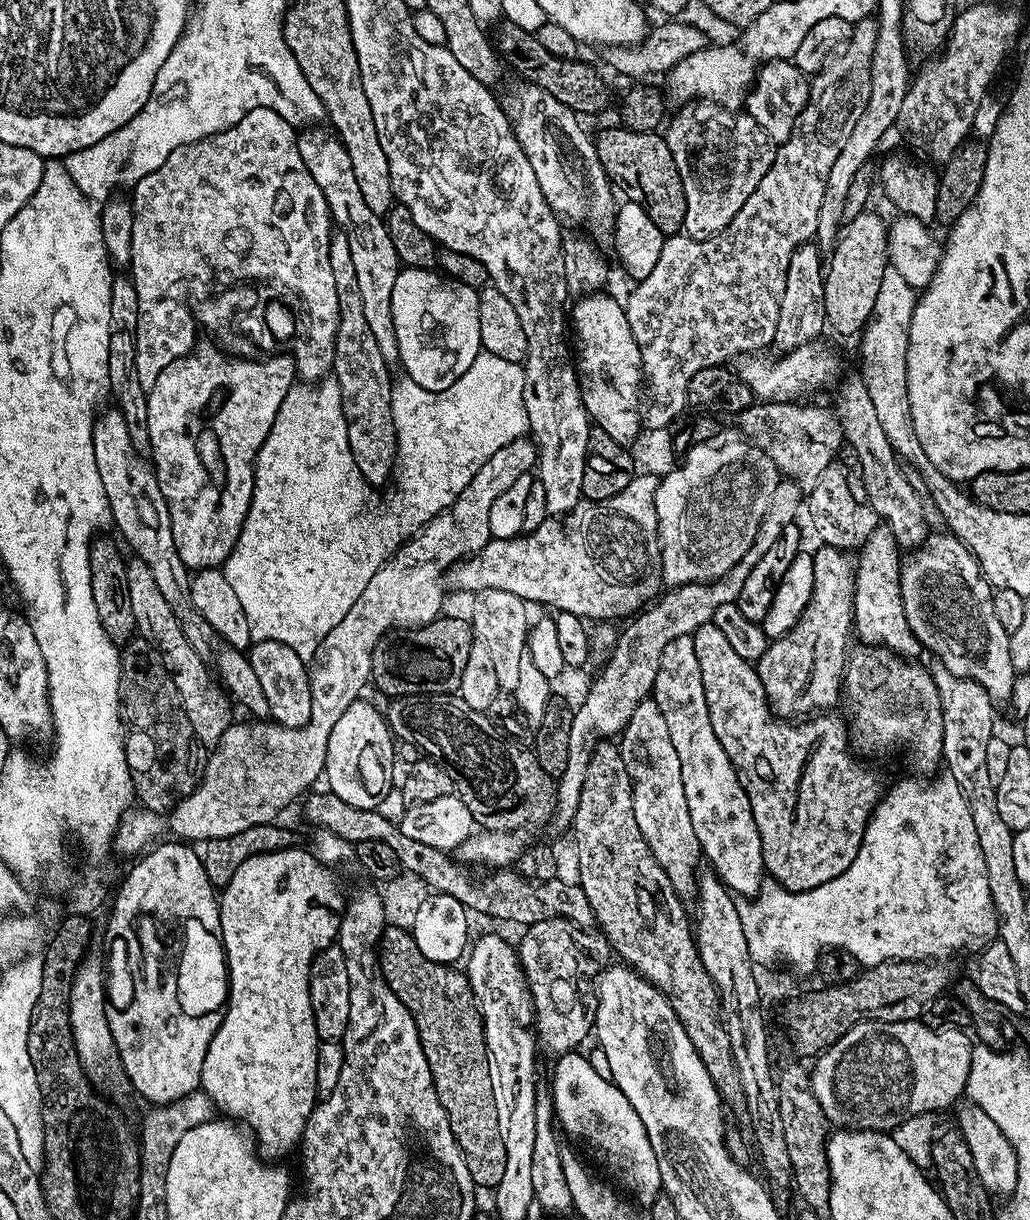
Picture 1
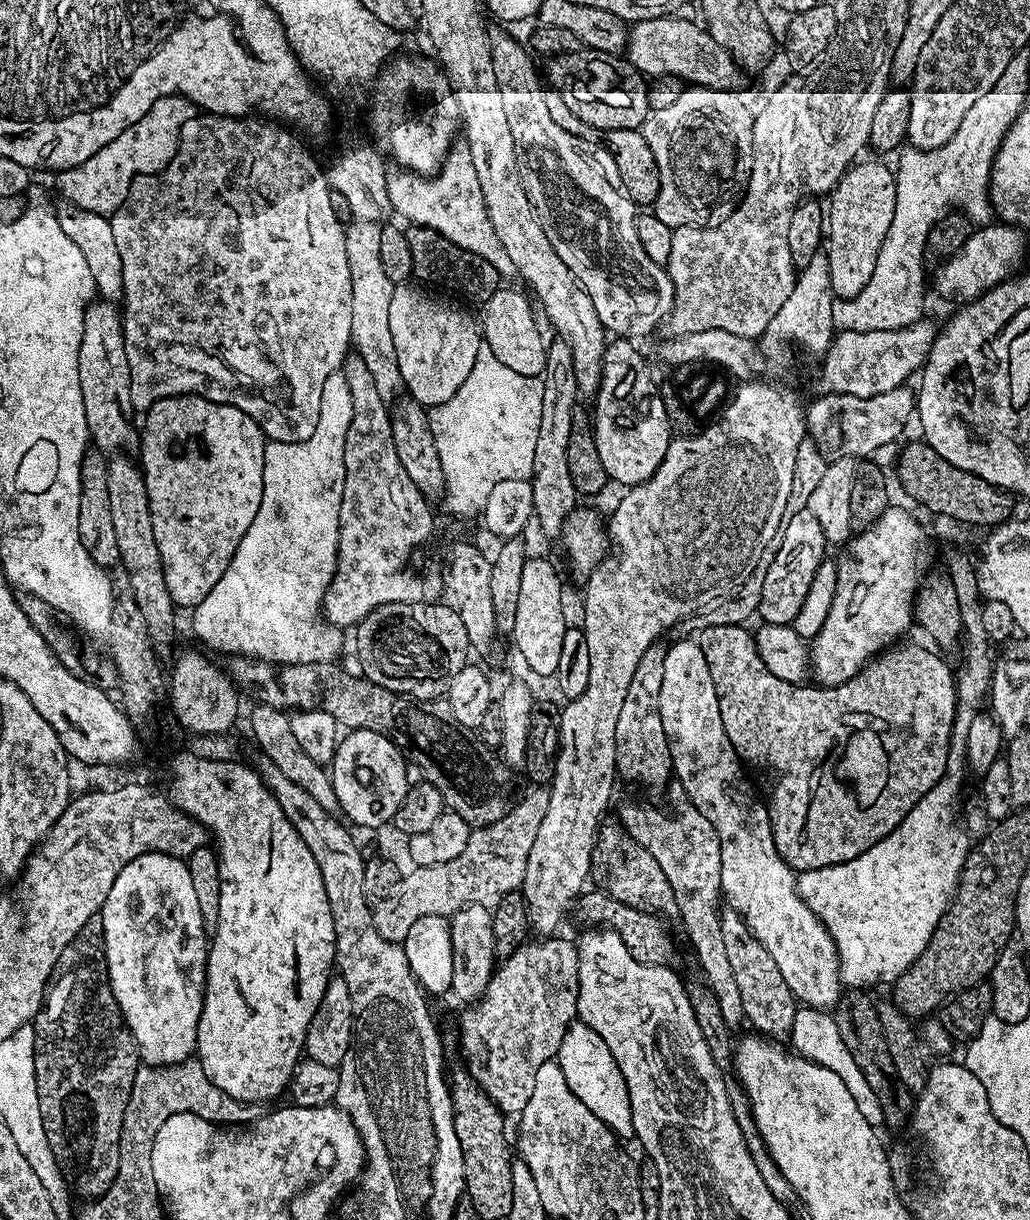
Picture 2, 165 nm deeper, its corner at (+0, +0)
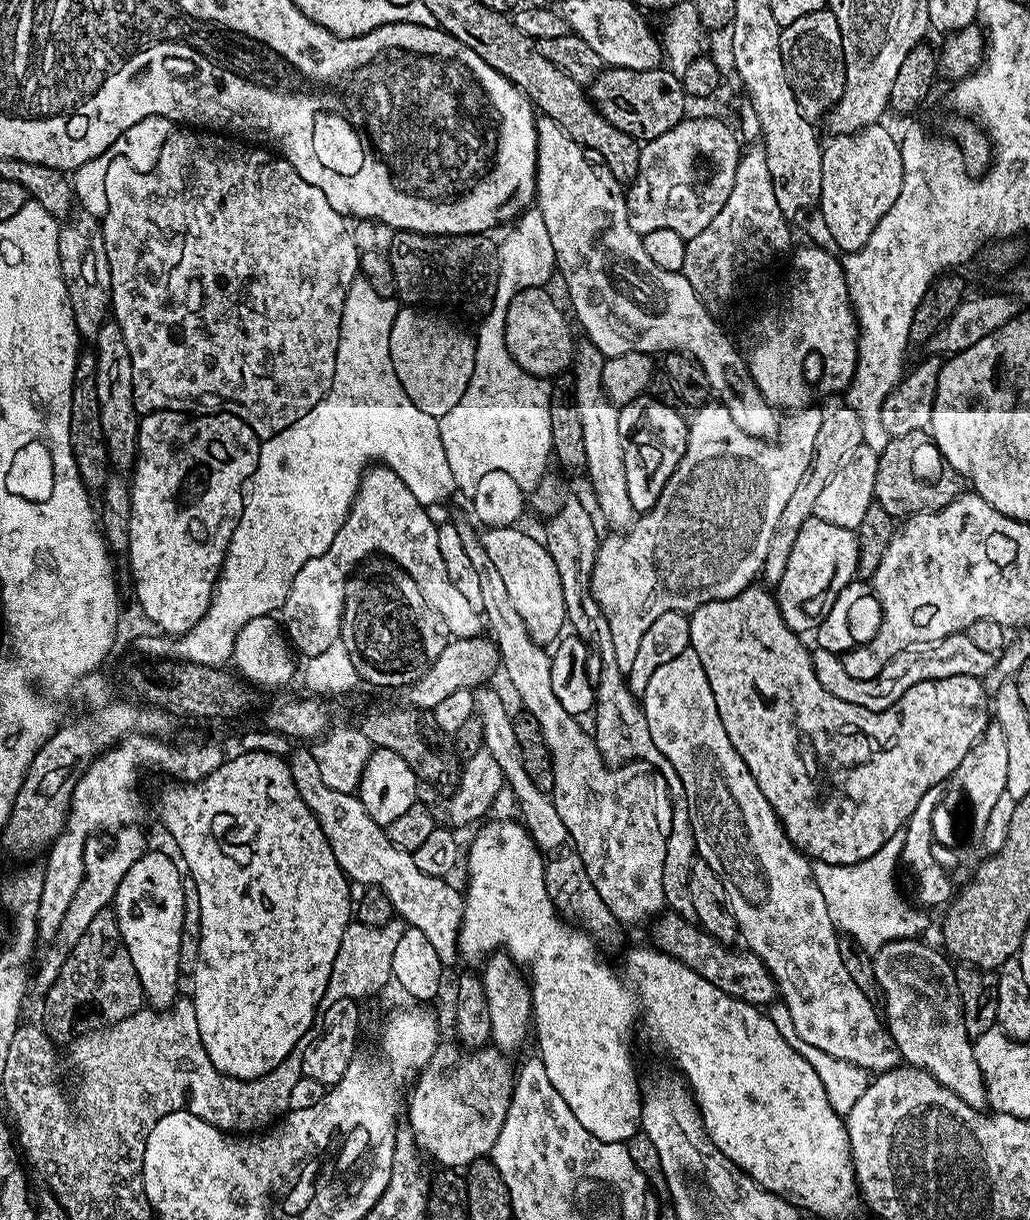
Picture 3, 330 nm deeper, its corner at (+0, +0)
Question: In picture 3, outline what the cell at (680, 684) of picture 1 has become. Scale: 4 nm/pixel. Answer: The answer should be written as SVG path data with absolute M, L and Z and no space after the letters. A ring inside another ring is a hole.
M689 646L686 650L682 650L682 654L678 654L678 658L670 658L670 662L662 662L662 666L658 666L658 670L654 670L654 675L650 677L650 683L646 685L642 697L642 707L655 746L658 746L662 754L670 760L671 766L674 766L678 772L678 777L682 780L682 786L686 786L686 798L689 808L692 809L692 829L694 830L699 859L705 860L710 866L710 870L714 870L714 874L718 874L718 878L722 878L722 886L726 886L726 898L730 898L730 910L734 914L739 931L742 933L742 940L748 943L745 944L747 951L762 958L762 962L766 962L766 966L776 980L779 999L782 1001L783 1007L790 1010L790 1018L794 1018L794 1030L798 1030L798 1038L802 1038L802 1042L814 1046L825 1057L833 1056L836 1060L845 1060L848 1063L845 1065L855 1066L869 1074L888 1072L897 1067L901 1063L900 1052L896 1048L894 1038L888 1033L887 1023L882 1019L877 1005L875 1008L868 1001L867 994L860 989L859 982L852 977L851 970L844 965L844 956L840 953L839 938L841 939L841 937L838 935L836 924L830 918L826 898L822 898L822 890L818 890L818 882L812 873L813 861L792 844L792 839L784 832L784 827L780 824L776 811L772 809L770 802L766 802L766 794L762 794L762 790L758 790L758 782L754 782L754 774L750 774L750 770L746 766L746 762L742 762L738 750L734 750L734 742L730 742L730 734L726 734L726 726L722 726L722 718L718 718L718 706L714 706L714 690L710 690L706 670L702 670L702 661L692 647Z

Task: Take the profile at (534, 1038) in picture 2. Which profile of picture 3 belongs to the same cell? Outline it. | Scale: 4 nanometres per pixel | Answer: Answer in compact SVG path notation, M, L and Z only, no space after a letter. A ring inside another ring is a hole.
M451 1043L436 1045L428 1065L413 1083L408 1128L417 1149L432 1156L441 1167L462 1170L491 1153L509 1112L515 1075L514 1064L512 1068L511 1059L499 1048L462 1050L459 1043Z

